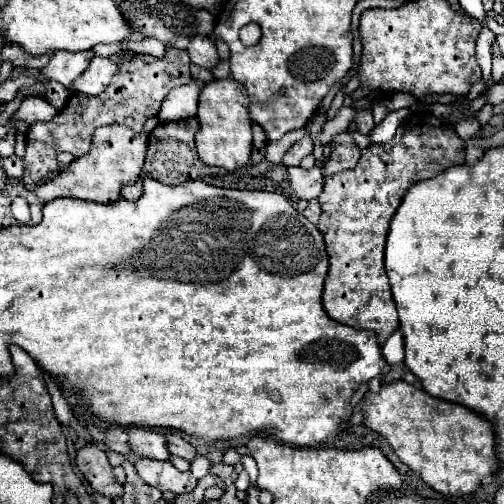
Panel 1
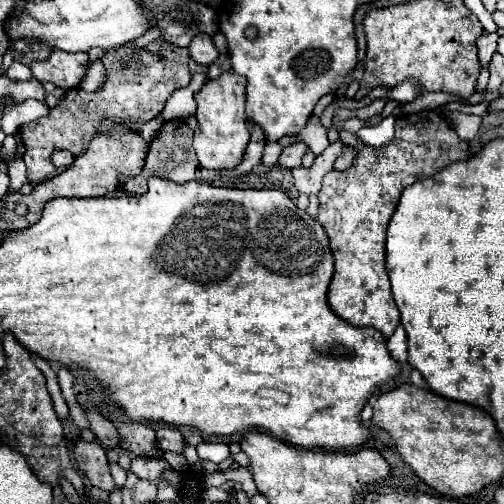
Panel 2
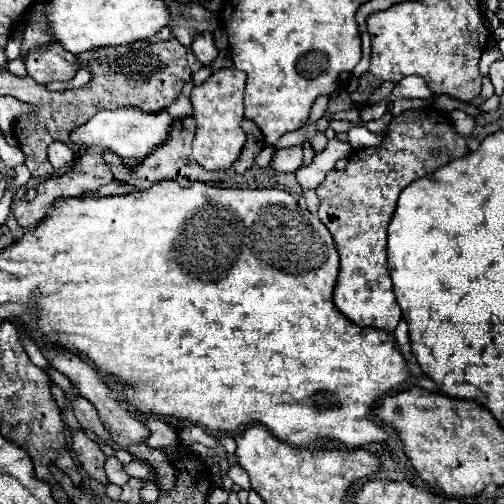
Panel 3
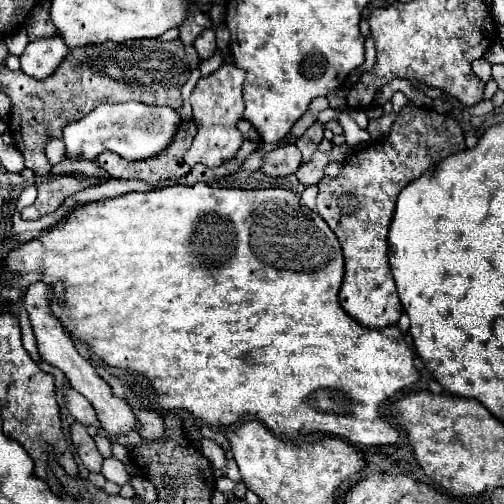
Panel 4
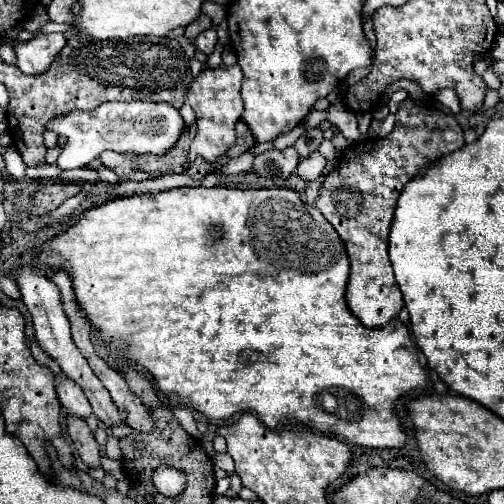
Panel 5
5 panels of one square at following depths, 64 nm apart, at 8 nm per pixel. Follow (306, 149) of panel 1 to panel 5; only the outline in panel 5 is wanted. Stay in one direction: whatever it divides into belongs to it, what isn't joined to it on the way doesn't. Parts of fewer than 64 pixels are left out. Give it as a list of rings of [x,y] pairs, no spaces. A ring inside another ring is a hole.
[[[284,148],[284,150],[268,150],[254,160],[254,172],[264,176],[264,178],[288,178],[290,174],[296,172],[296,166],[300,162],[300,156],[294,148]]]

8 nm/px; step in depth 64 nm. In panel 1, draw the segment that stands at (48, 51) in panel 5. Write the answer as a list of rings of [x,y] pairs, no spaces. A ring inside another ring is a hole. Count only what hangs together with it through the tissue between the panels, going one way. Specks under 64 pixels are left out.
[[[94,50],[88,52],[56,52],[50,58],[50,64],[46,68],[40,70],[40,74],[44,78],[52,78],[58,80],[60,84],[64,84],[66,88],[88,68],[90,60],[94,58]]]

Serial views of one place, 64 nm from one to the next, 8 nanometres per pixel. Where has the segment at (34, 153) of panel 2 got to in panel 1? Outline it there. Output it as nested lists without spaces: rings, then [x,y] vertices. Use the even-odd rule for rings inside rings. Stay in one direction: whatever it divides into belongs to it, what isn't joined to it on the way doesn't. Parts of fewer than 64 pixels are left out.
[[[166,48],[166,54],[162,58],[154,56],[136,56],[132,60],[124,60],[120,72],[112,78],[110,86],[98,94],[98,96],[86,96],[86,94],[72,94],[68,98],[66,108],[60,110],[60,116],[46,124],[36,124],[28,128],[26,134],[26,154],[22,158],[24,162],[24,184],[42,184],[48,182],[56,172],[60,172],[56,156],[60,152],[70,152],[76,158],[84,156],[90,148],[94,130],[108,124],[126,124],[134,132],[140,132],[146,118],[158,114],[160,104],[164,96],[176,88],[184,86],[192,80],[190,73],[190,58],[186,50]]]

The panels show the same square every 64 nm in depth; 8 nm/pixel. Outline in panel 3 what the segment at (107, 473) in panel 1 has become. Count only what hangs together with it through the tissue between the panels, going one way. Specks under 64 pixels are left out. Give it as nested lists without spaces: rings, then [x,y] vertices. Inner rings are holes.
[[[78,430],[74,434],[74,452],[76,452],[76,460],[80,462],[80,466],[88,472],[90,478],[98,480],[100,484],[108,484],[108,478],[104,474],[104,462],[106,462],[106,456],[104,452],[100,450],[98,442],[90,440],[82,430]]]

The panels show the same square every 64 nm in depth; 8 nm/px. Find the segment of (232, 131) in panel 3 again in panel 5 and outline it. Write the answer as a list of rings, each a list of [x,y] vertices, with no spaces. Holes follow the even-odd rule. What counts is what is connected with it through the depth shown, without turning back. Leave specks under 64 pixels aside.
[[[238,64],[232,66],[220,66],[220,68],[204,68],[198,78],[192,82],[190,86],[190,94],[188,94],[188,102],[196,112],[196,138],[190,146],[190,160],[196,160],[198,156],[202,156],[206,162],[214,164],[222,154],[226,154],[234,144],[236,144],[236,122],[242,116],[242,108],[244,102],[240,98],[240,86],[242,86],[242,70]]]

